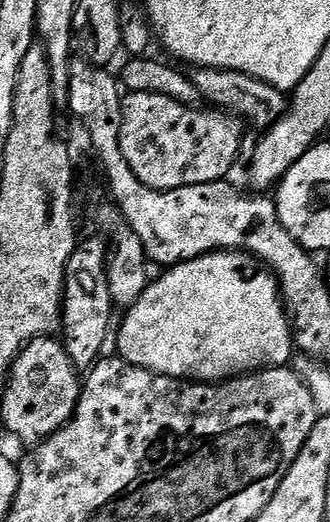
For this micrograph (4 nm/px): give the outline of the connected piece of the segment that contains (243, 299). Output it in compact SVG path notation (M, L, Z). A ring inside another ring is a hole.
M222 251L219 253L208 253L203 255L199 259L191 259L190 261L185 261L181 265L175 265L164 270L165 273L161 278L150 280L149 286L143 291L143 295L140 299L130 308L125 314L125 322L120 325L115 333L115 341L117 337L117 349L116 352L124 359L129 365L137 365L141 369L149 369L152 373L158 373L159 375L167 375L168 377L179 377L186 381L195 381L198 383L220 383L223 381L230 380L234 377L240 377L242 375L248 375L250 373L255 373L263 369L280 369L282 367L288 366L290 364L289 360L292 359L293 353L295 354L295 338L293 336L293 331L291 328L291 322L289 320L288 313L285 312L285 302L281 300L281 287L277 283L277 278L273 276L272 272L268 268L259 267L259 262L256 257L250 257L248 253L244 251Z

